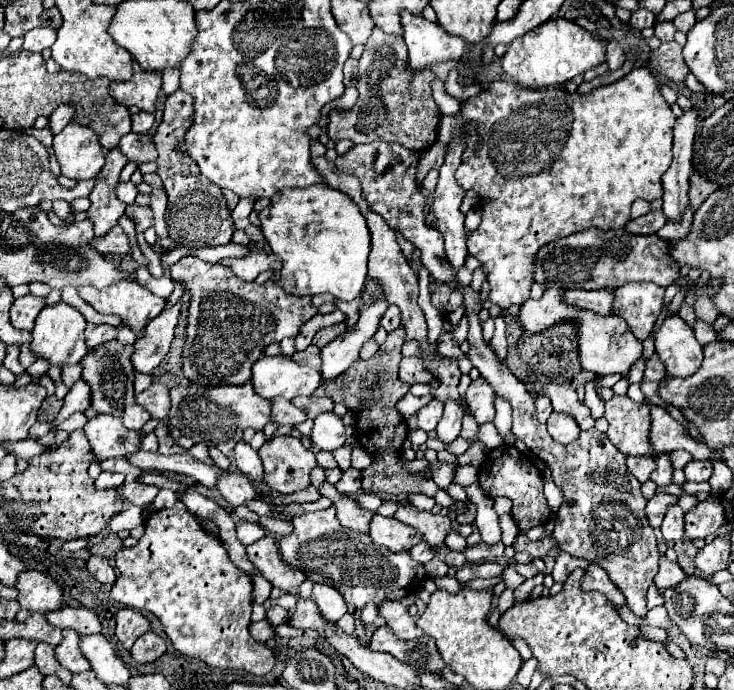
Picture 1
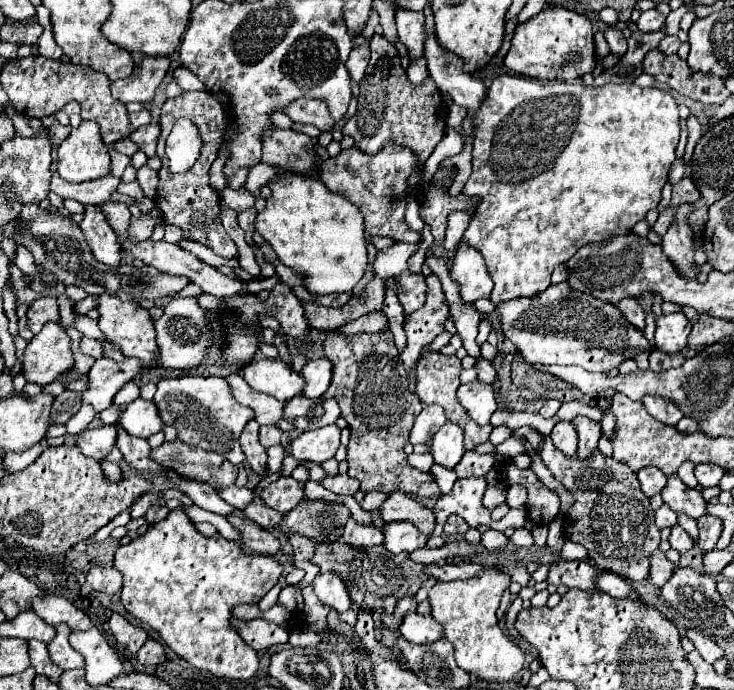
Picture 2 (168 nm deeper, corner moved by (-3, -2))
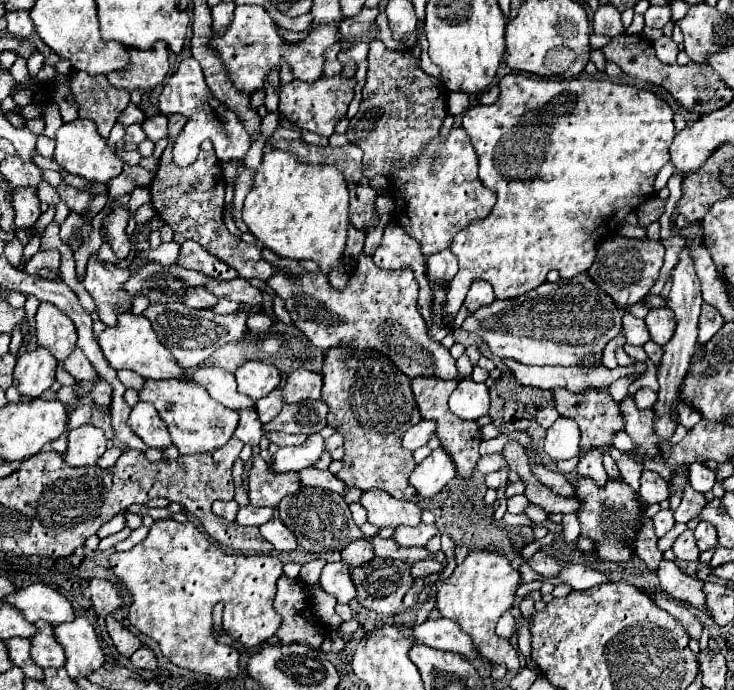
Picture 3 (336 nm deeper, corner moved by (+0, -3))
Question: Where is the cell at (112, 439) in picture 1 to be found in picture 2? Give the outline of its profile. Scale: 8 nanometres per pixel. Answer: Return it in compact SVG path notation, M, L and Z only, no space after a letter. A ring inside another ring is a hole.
M102 425L96 429L86 429L78 435L78 447L86 457L92 457L96 461L102 461L110 455L110 451L116 447L118 427L114 425Z

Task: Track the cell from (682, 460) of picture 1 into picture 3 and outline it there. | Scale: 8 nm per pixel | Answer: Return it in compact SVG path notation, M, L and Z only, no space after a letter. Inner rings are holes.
M687 486L683 492L683 500L681 500L679 508L675 510L675 520L687 524L689 520L699 516L699 510L703 510L705 504L707 504L707 498L703 494L695 492L691 486Z

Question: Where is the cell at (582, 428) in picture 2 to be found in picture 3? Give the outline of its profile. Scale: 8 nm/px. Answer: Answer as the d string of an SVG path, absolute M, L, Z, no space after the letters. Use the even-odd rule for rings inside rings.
M587 452L587 456L581 456L577 472L579 472L579 476L589 476L599 488L605 488L605 484L609 480L609 476L603 468L603 462L601 462L601 452Z

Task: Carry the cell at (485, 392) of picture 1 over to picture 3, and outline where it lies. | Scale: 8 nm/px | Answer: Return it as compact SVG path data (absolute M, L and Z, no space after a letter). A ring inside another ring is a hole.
M463 380L449 398L449 408L461 420L477 420L489 412L489 390L485 384Z

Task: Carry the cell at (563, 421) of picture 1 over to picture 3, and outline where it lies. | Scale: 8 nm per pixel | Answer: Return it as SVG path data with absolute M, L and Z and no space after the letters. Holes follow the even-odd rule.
M557 418L545 436L545 452L555 460L569 460L577 456L579 446L579 428L575 420Z

